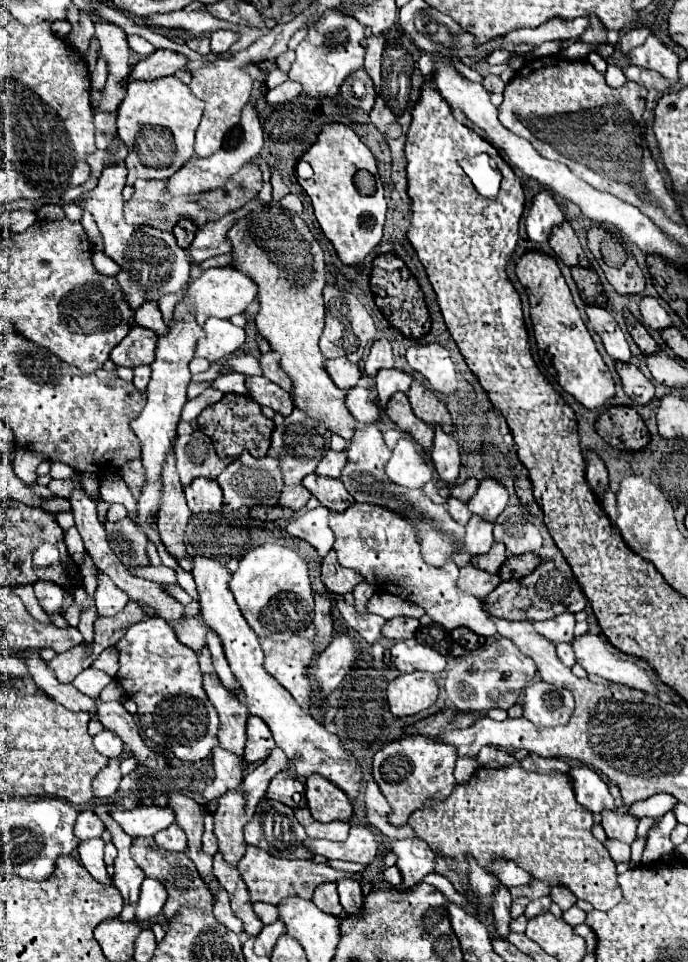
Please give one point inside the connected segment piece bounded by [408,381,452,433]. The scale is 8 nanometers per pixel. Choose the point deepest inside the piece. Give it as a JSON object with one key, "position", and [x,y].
{"position":[426,405]}

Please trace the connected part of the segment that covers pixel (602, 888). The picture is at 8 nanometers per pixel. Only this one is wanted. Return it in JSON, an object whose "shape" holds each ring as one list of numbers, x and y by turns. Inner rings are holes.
{"shape":[[520,763,500,769,480,767,470,781,456,785,446,801,414,811,408,823,436,853,436,871,448,877,462,895,464,891,458,877,468,873,466,855,472,855,478,865,486,869,490,869,498,855,512,859,532,877,542,879,552,887,568,887,578,899,588,901,594,909,608,911,622,899,622,889,616,881,616,863,610,859,606,847,594,839,590,831,594,823,592,813,576,801,566,773,534,773,526,771],[442,855,456,859,458,871,450,871]]}

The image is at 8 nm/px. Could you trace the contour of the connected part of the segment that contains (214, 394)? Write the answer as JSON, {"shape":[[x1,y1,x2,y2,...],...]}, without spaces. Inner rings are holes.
{"shape":[[208,387,208,389,204,389,196,399,190,399,190,401,188,401,188,405,190,405,190,409,192,409,192,411,190,411,192,414,189,416,191,419,189,419,189,421,187,419,187,422,191,423,196,420,202,409,206,409,208,405,218,403,222,397,224,397,224,393,222,393,222,391,214,389,214,387]]}

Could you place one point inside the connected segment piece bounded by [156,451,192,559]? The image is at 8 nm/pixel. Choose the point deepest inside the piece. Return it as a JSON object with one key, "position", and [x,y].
{"position":[172,519]}

